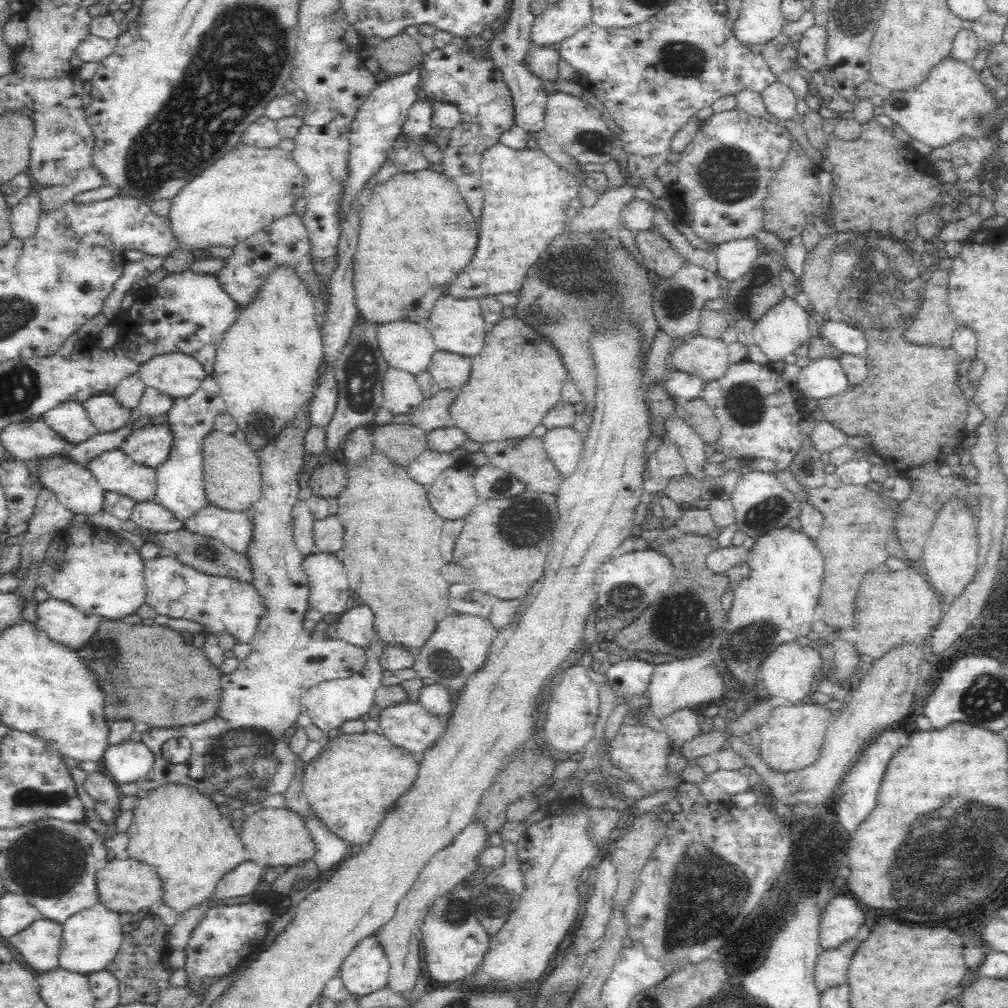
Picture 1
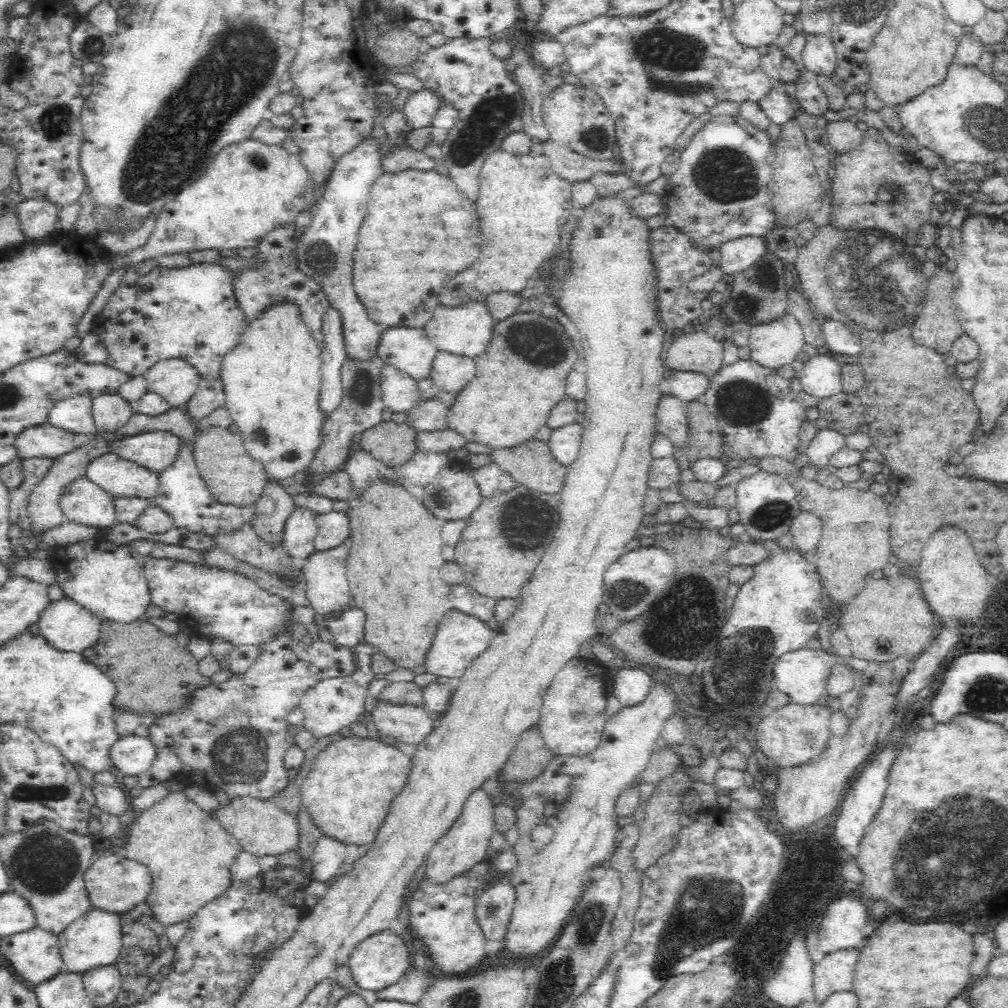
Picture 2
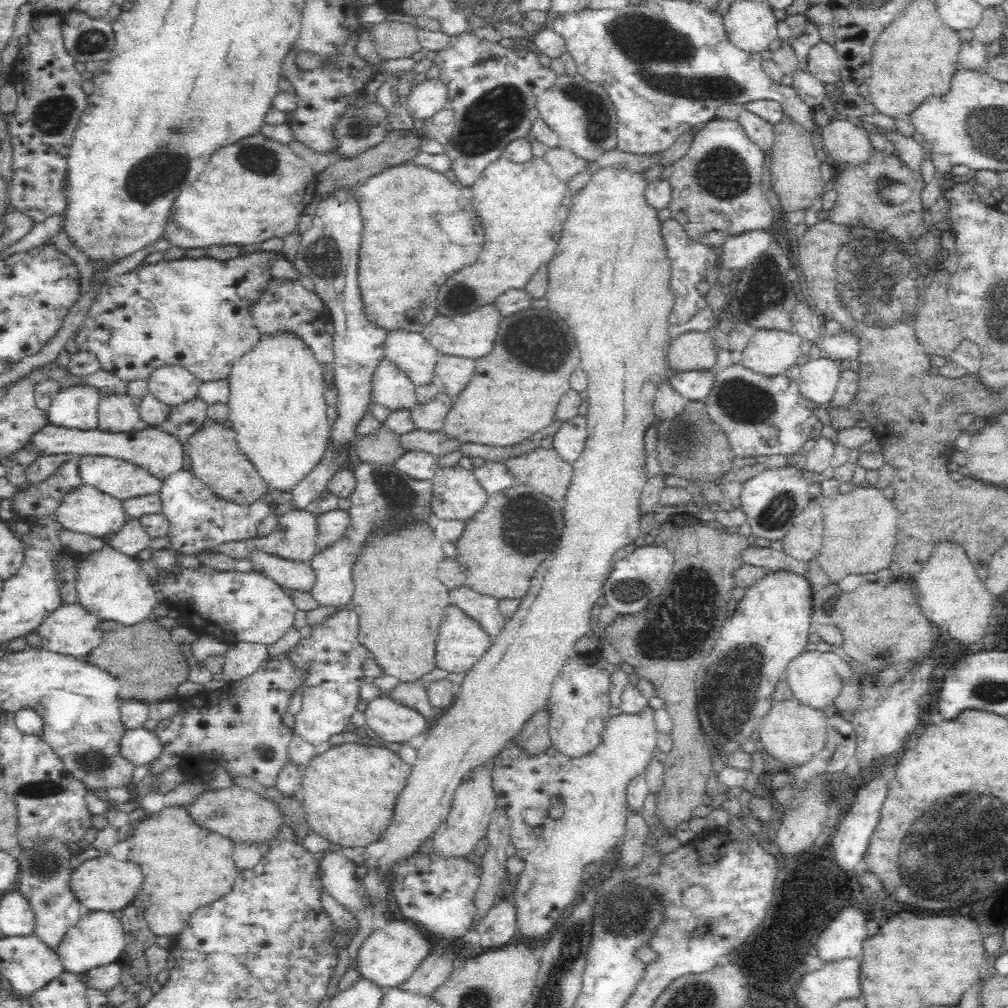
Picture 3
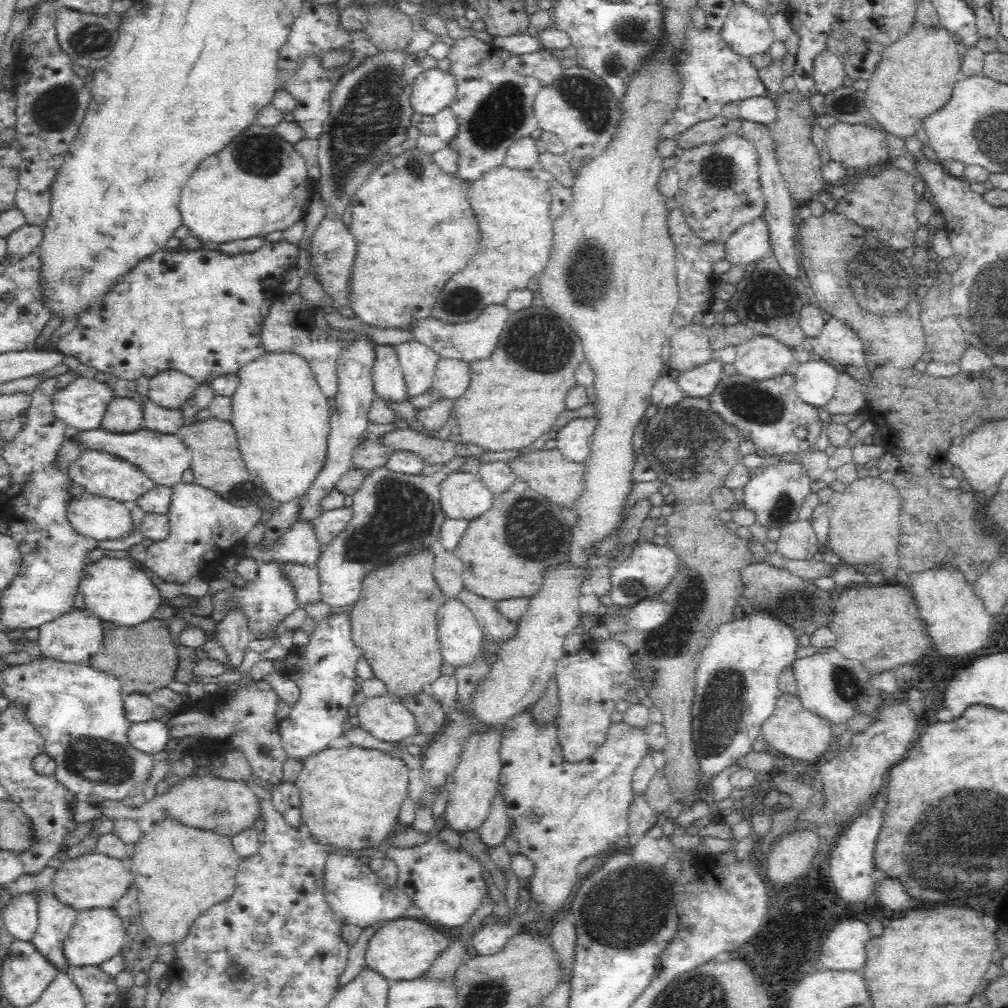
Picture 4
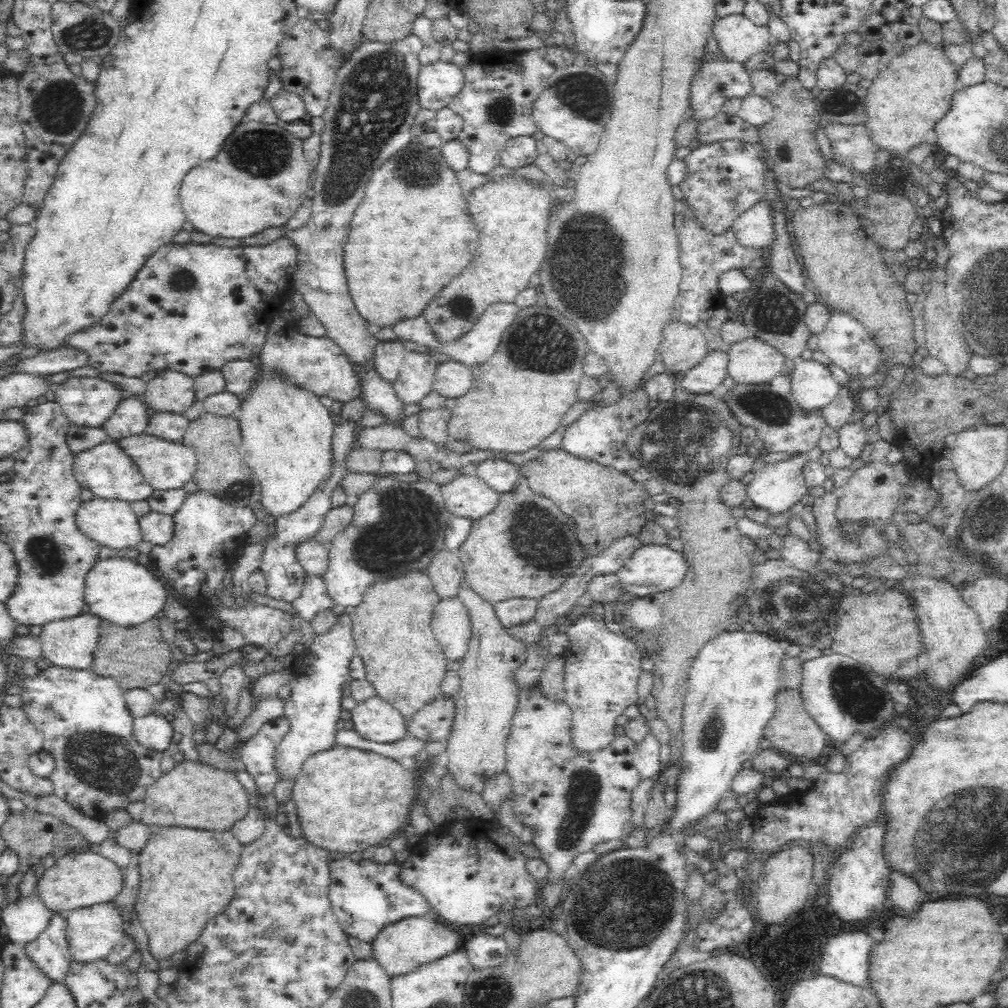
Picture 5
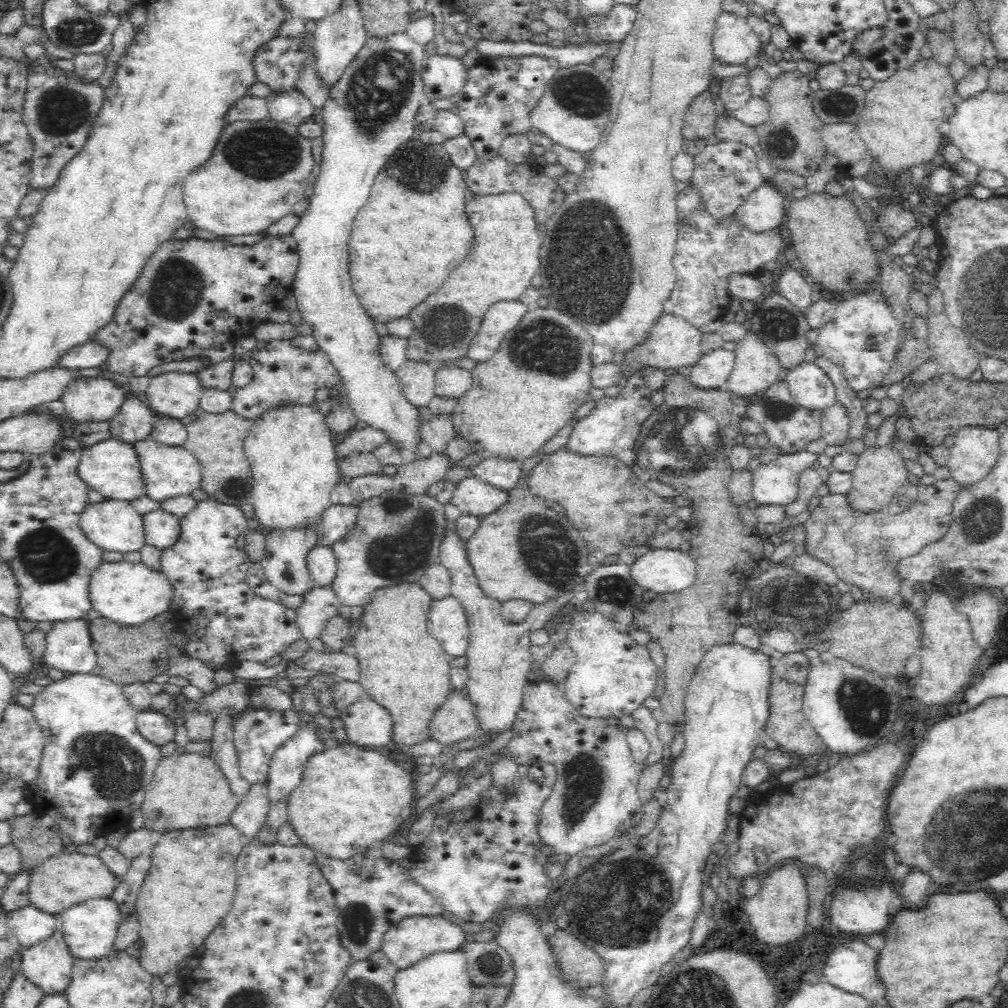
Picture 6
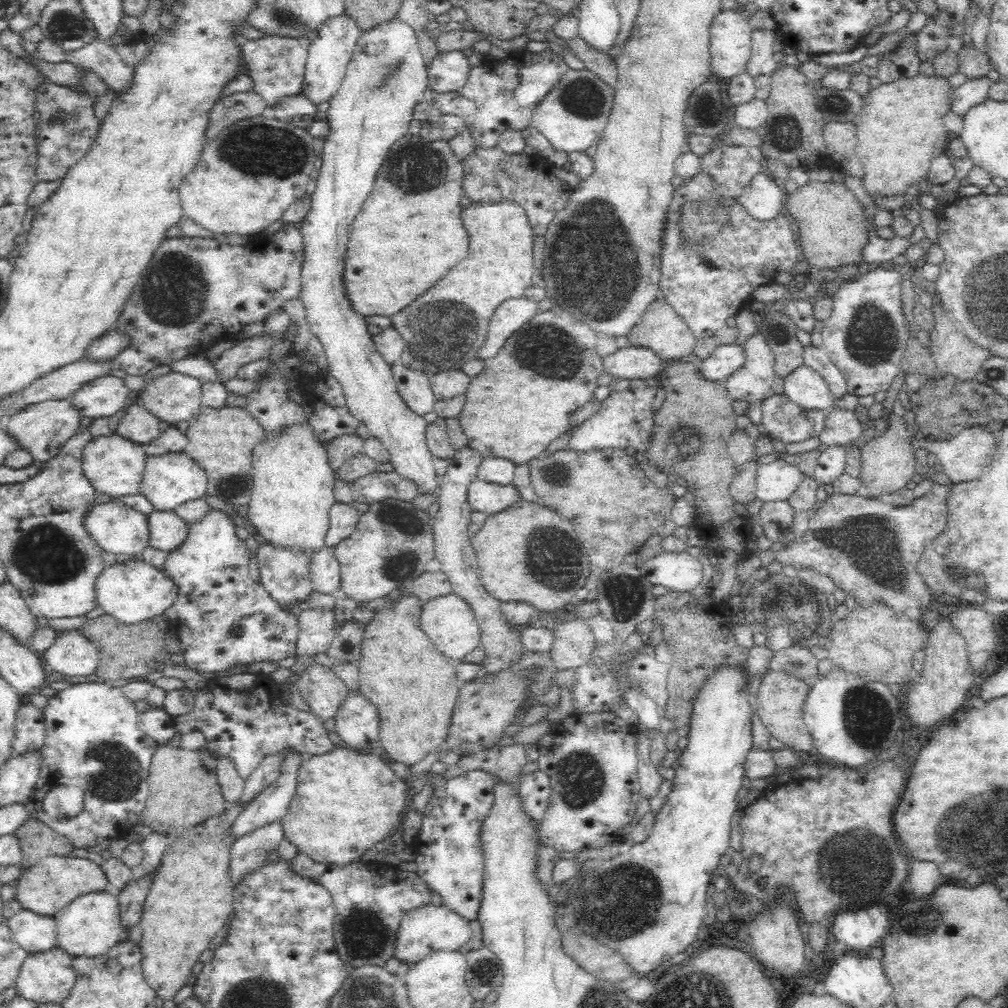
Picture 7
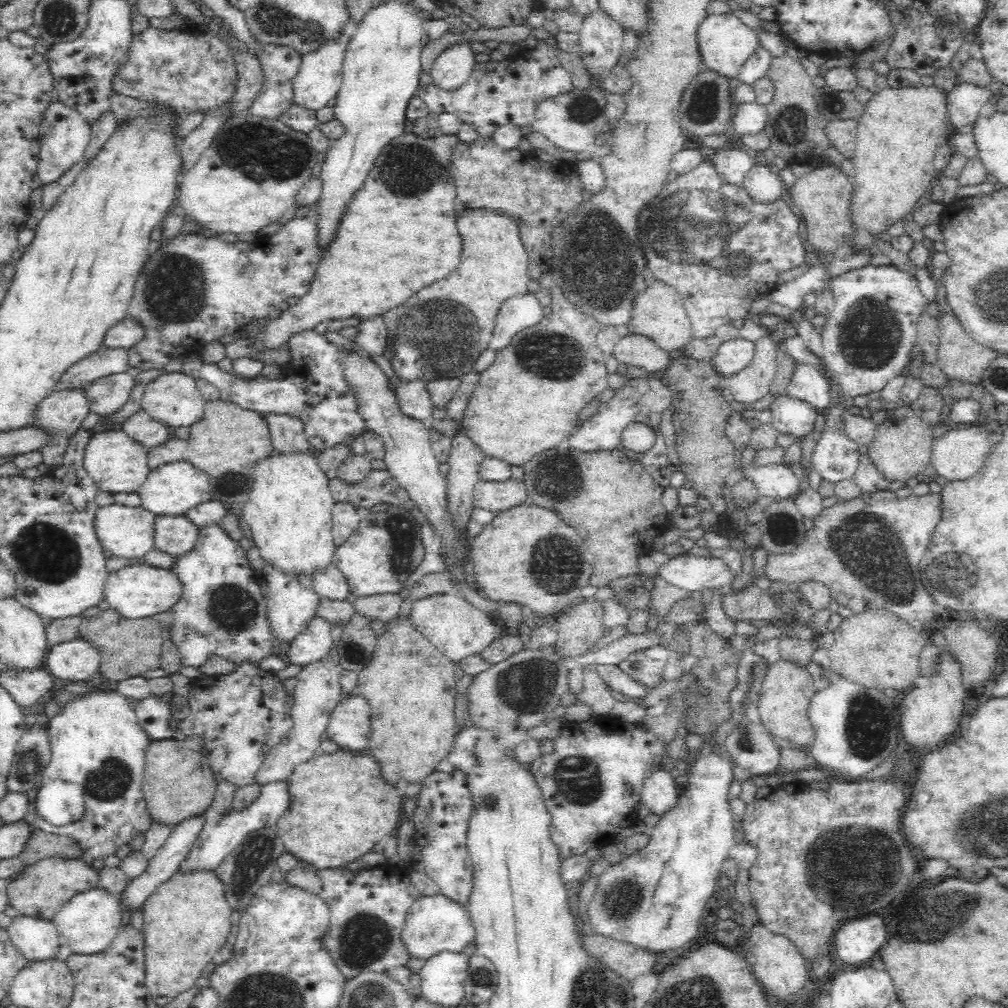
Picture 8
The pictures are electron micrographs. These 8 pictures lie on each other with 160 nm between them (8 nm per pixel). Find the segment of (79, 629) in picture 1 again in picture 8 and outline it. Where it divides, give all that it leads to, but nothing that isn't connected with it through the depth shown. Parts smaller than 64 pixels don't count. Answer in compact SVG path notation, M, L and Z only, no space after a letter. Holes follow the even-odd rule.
M78 636L49 648L46 662L52 676L59 680L88 680L98 678L101 661L98 650Z

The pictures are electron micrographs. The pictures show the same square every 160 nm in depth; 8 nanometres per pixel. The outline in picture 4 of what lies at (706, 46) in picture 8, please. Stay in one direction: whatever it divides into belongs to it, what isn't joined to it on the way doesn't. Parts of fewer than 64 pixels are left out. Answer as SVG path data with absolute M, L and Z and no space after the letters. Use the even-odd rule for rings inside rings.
M744 2L732 5L720 31L734 52L747 57L767 52L775 41L768 12L756 10Z

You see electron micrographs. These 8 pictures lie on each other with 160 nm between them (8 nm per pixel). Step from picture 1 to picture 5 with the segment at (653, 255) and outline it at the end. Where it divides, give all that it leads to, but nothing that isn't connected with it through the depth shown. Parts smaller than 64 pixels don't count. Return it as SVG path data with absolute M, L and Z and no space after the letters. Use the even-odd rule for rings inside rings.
M676 199L673 208L673 223L678 240L679 261L682 267L680 294L674 301L671 318L674 321L696 325L697 322L707 321L714 314L716 308L722 306L724 296L719 291L718 279L722 273L732 269L743 269L756 259L765 257L766 250L752 251L740 247L734 232L730 228L724 235L707 233L694 218L687 202Z

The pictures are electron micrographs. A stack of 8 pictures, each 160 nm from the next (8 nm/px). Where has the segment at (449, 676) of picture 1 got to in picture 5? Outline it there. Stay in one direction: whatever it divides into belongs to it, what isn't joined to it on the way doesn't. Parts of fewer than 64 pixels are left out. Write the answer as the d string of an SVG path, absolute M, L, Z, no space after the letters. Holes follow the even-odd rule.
M457 598L442 599L433 610L431 629L447 661L458 661L467 654L472 640L468 608Z

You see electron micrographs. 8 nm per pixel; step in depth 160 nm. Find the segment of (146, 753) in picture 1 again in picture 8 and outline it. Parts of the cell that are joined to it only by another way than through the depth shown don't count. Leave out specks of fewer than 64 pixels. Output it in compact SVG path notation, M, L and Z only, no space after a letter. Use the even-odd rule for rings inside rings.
M156 695L143 698L136 704L135 714L139 726L154 741L172 739L177 730L176 721L172 719L168 703L162 702Z

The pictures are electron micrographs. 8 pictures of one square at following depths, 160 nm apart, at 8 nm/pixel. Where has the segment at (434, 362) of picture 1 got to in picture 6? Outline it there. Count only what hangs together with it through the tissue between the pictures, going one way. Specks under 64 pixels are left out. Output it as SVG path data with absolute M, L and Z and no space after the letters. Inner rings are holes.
M454 364L438 366L435 372L435 394L458 398L473 386L472 371Z

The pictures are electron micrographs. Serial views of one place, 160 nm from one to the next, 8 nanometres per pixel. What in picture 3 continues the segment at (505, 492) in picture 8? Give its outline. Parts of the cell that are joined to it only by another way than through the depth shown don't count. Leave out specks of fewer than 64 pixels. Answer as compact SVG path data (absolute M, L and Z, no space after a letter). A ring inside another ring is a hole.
M457 464L439 468L431 480L429 506L436 518L446 521L467 521L480 510L489 497L472 470Z

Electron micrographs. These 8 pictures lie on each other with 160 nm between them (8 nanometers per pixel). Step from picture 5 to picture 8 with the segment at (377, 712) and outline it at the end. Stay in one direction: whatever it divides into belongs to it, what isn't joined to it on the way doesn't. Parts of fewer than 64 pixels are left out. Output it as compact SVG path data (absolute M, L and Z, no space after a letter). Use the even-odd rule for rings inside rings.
M352 692L334 707L327 725L328 738L343 750L362 750L369 746L372 709L368 701Z

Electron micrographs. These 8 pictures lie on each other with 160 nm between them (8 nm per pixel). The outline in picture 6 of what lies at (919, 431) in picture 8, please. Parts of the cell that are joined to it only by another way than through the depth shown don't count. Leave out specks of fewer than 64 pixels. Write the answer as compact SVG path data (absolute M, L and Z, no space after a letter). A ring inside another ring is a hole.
M875 445L866 447L861 454L857 455L856 466L851 472L851 487L846 493L849 508L864 514L886 510L893 497L899 495L908 474L904 459L891 445L882 448Z

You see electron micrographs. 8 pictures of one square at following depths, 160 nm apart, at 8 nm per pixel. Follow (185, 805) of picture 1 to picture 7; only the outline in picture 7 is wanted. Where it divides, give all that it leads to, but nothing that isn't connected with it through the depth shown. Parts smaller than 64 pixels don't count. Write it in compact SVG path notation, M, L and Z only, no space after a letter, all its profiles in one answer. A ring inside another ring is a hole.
M228 803L226 810L220 816L208 818L196 826L173 834L173 839L170 838L162 853L160 865L152 874L139 922L142 938L138 944L141 948L143 977L164 1000L172 999L176 991L187 984L192 967L199 961L200 954L210 947L208 946L210 940L216 942L233 914L235 886L233 878L230 877L230 862L236 839L233 826L241 812L241 804Z

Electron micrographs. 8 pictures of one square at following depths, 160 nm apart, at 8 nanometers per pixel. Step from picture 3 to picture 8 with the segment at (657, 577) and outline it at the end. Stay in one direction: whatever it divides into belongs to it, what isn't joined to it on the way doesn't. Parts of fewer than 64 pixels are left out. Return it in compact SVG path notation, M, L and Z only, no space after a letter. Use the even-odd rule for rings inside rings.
M682 553L665 560L654 573L654 577L665 580L682 592L702 592L706 588L727 588L734 581L721 558L698 557Z

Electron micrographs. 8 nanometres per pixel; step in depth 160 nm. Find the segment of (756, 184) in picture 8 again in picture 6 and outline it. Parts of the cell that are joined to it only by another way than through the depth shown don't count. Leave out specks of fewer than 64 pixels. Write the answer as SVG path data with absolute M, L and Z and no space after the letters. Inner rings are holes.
M767 180L733 214L735 221L754 234L783 228L783 193L768 185Z

